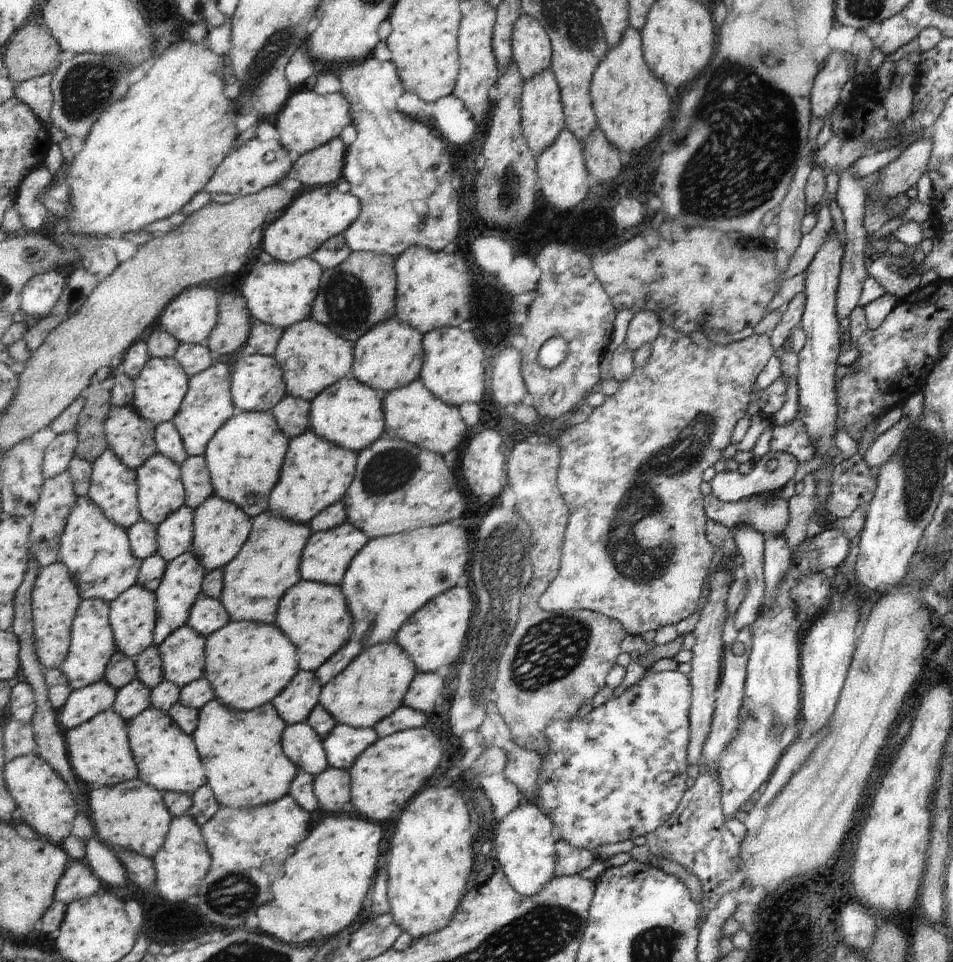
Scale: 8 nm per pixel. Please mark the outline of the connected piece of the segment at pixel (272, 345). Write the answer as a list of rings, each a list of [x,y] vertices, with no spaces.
[[[252,319],[251,338],[247,346],[241,350],[242,355],[270,355],[275,357],[278,345],[281,343],[285,330]]]

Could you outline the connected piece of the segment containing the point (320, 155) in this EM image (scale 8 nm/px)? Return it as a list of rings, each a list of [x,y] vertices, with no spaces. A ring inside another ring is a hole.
[[[334,139],[315,151],[301,155],[292,165],[287,178],[299,181],[305,188],[336,185],[343,179],[346,152],[343,140]]]

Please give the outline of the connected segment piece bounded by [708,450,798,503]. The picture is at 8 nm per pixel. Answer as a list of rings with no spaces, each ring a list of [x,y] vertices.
[[[769,450],[765,456],[762,456],[757,461],[753,461],[750,471],[747,474],[741,475],[736,470],[724,470],[715,473],[713,478],[708,482],[711,487],[710,494],[715,496],[717,500],[725,503],[737,502],[737,500],[751,496],[763,496],[763,494],[779,490],[787,481],[793,478],[793,474],[797,470],[797,465],[797,460],[793,458],[792,454]]]

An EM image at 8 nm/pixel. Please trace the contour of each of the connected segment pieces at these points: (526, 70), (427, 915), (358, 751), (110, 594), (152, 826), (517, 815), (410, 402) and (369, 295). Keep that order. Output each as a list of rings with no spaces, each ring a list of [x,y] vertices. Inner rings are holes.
[[[523,13],[515,22],[513,41],[513,60],[519,66],[524,81],[551,69],[552,40],[537,18]]]
[[[455,783],[444,788],[428,786],[419,796],[414,796],[396,824],[390,851],[385,859],[389,872],[389,902],[393,908],[391,914],[395,917],[395,924],[403,932],[411,934],[415,941],[431,936],[451,924],[453,916],[462,906],[469,876],[475,870],[473,842],[476,838],[473,838],[471,831],[473,822],[469,818],[471,814],[468,808],[472,804],[466,802],[461,793],[460,786]]]
[[[338,722],[334,731],[324,740],[330,766],[350,771],[359,756],[379,739],[375,727],[355,728]]]
[[[91,496],[78,497],[62,536],[59,561],[69,569],[85,599],[102,599],[107,603],[118,600],[138,583],[141,558],[133,553],[128,530],[115,524]]]
[[[134,779],[114,786],[94,788],[88,800],[94,832],[109,848],[128,849],[152,859],[162,850],[174,816],[158,788],[141,779]]]
[[[521,804],[505,820],[499,823],[494,839],[497,863],[502,867],[514,885],[515,890],[523,896],[539,894],[557,874],[557,844],[553,838],[554,820],[535,804]]]
[[[421,380],[409,387],[382,395],[386,412],[386,433],[391,439],[411,442],[414,446],[443,457],[457,450],[469,436],[469,428],[463,420],[460,408],[450,406],[435,397]]]
[[[340,235],[327,240],[310,258],[325,271],[312,320],[347,340],[354,348],[367,332],[396,317],[398,274],[395,257],[373,252],[353,253],[346,237]]]

